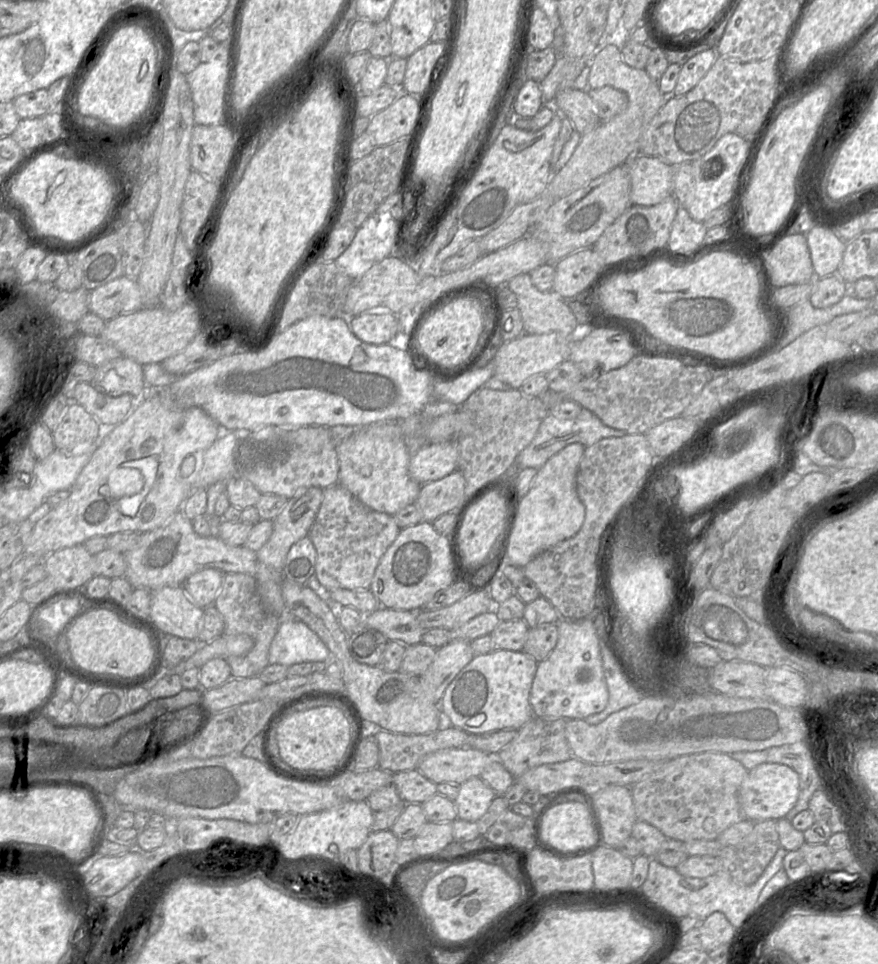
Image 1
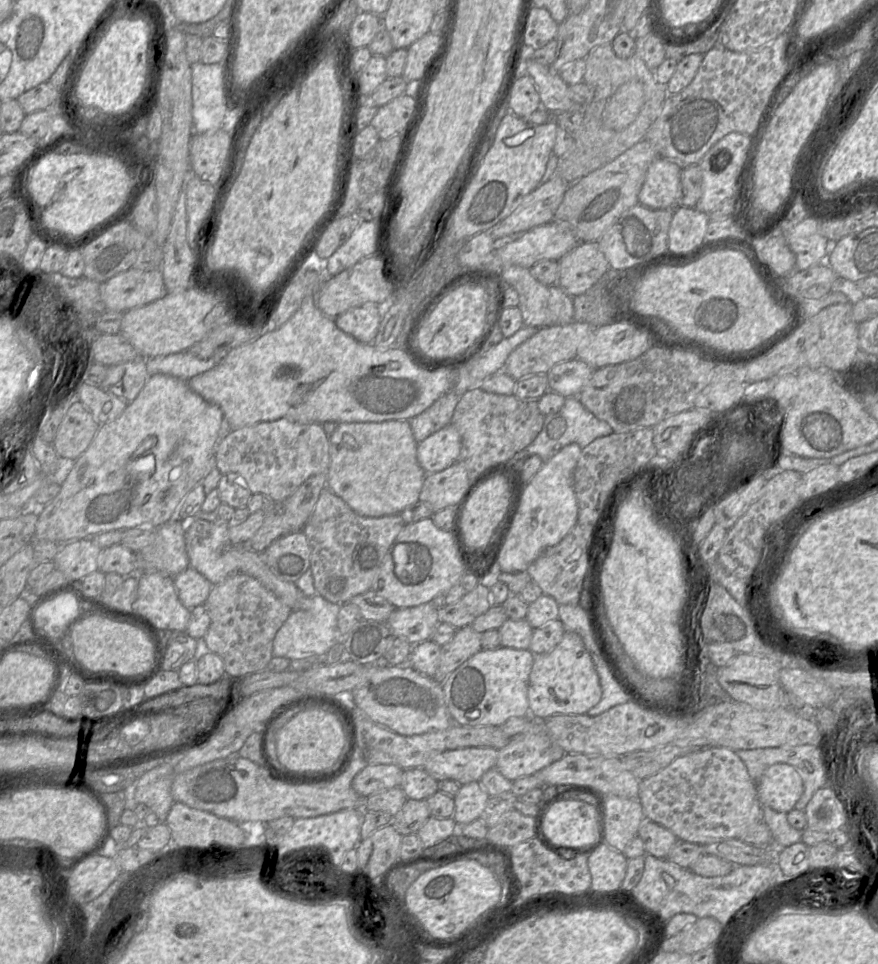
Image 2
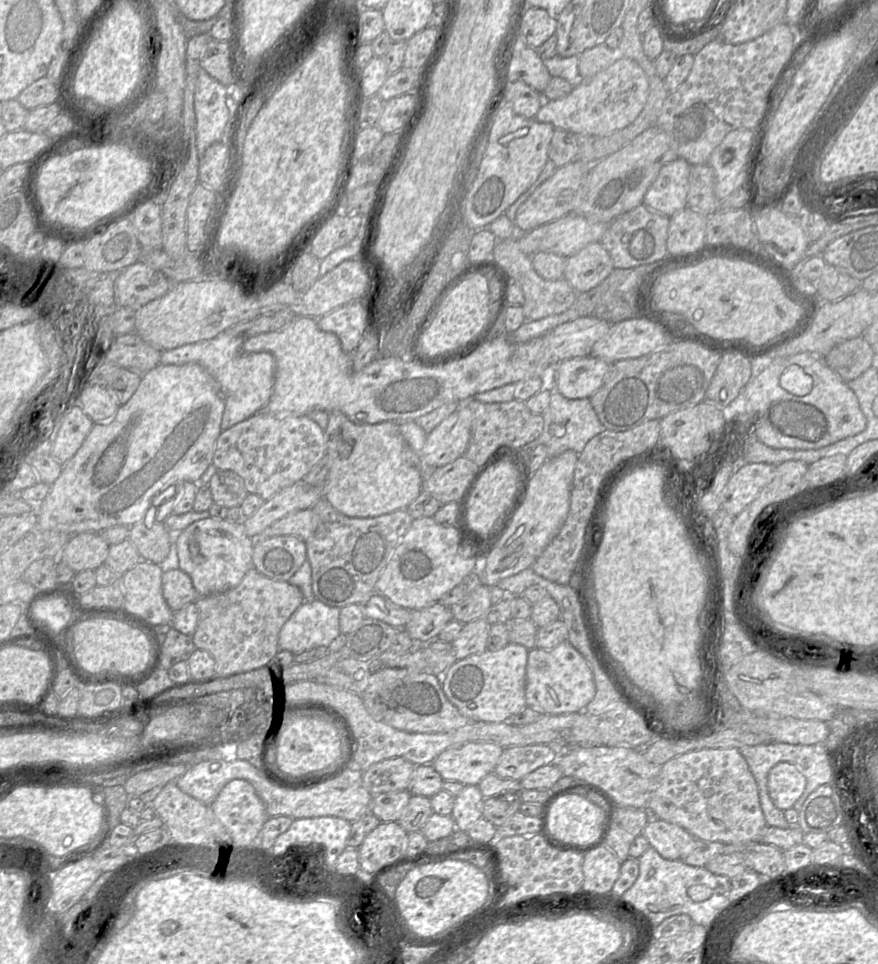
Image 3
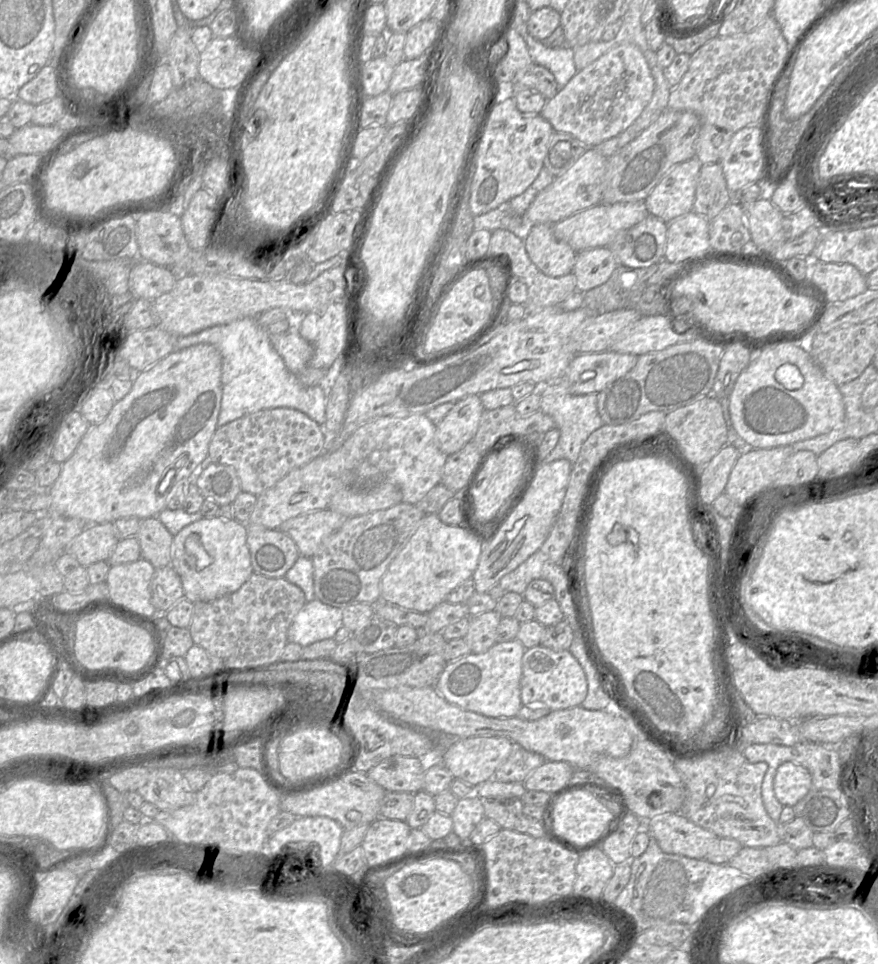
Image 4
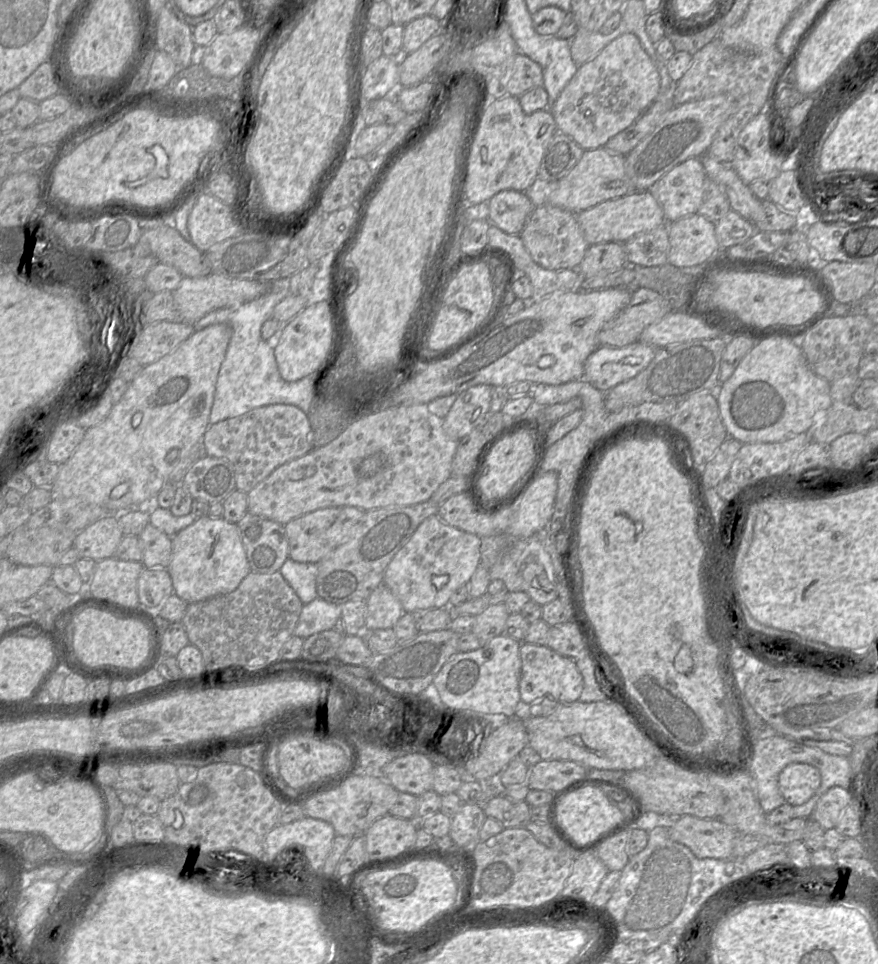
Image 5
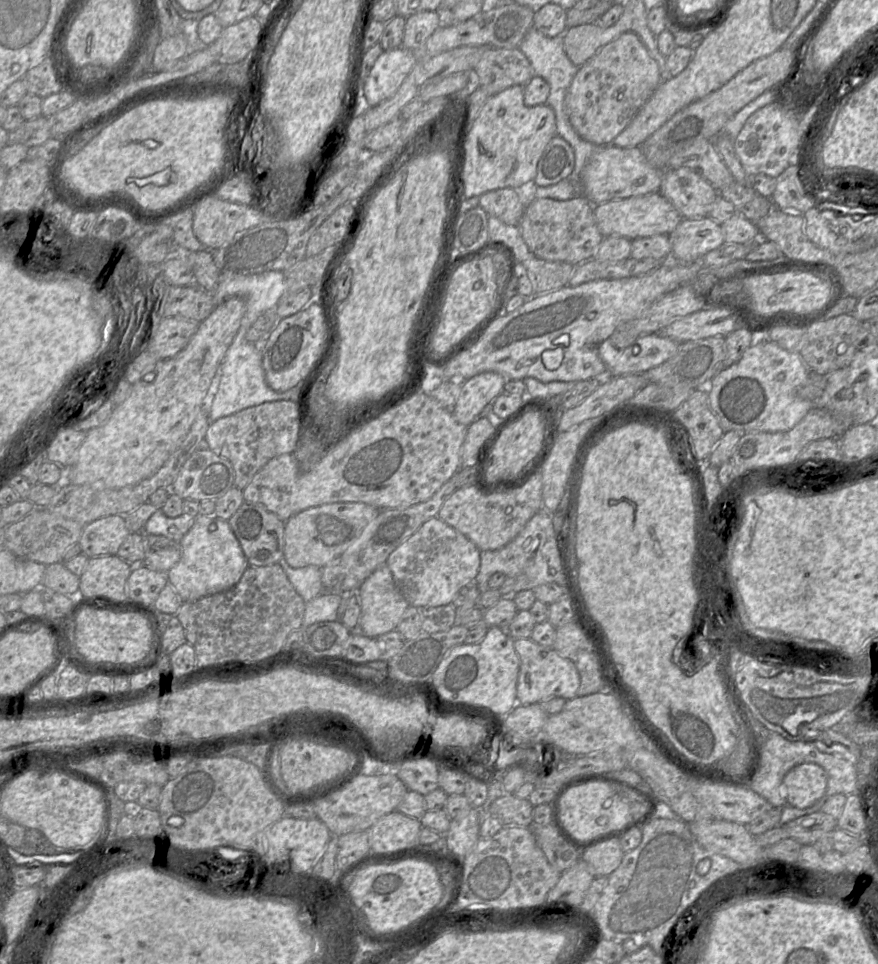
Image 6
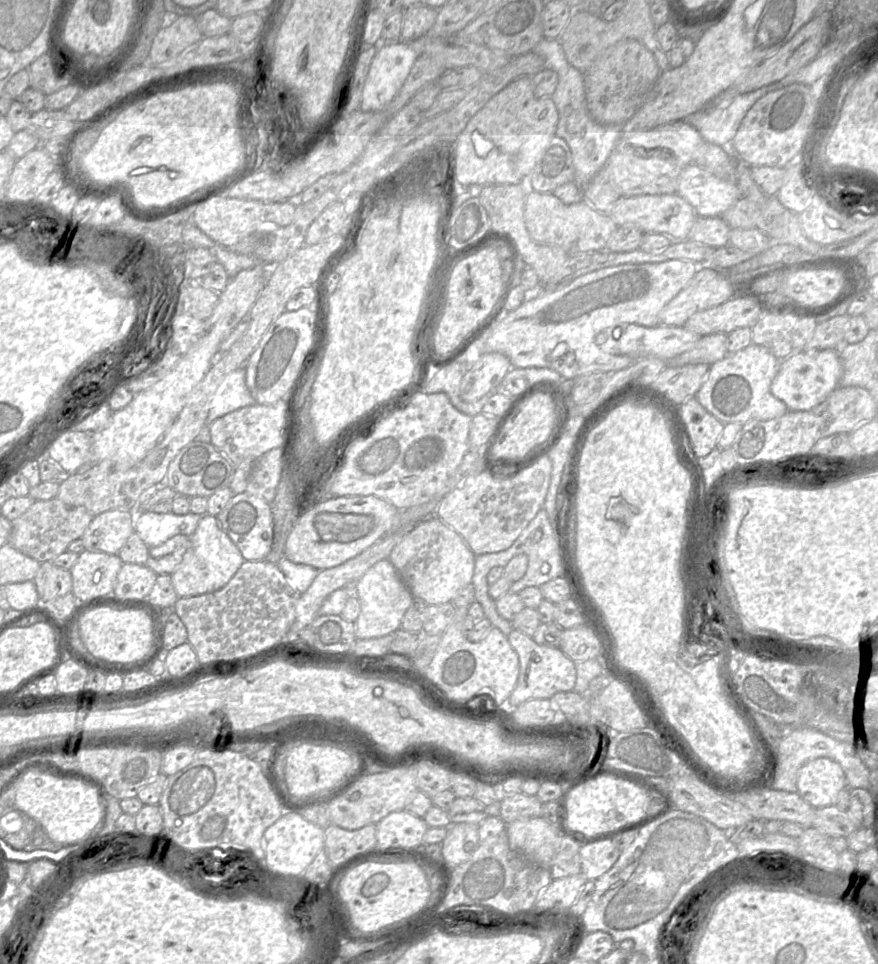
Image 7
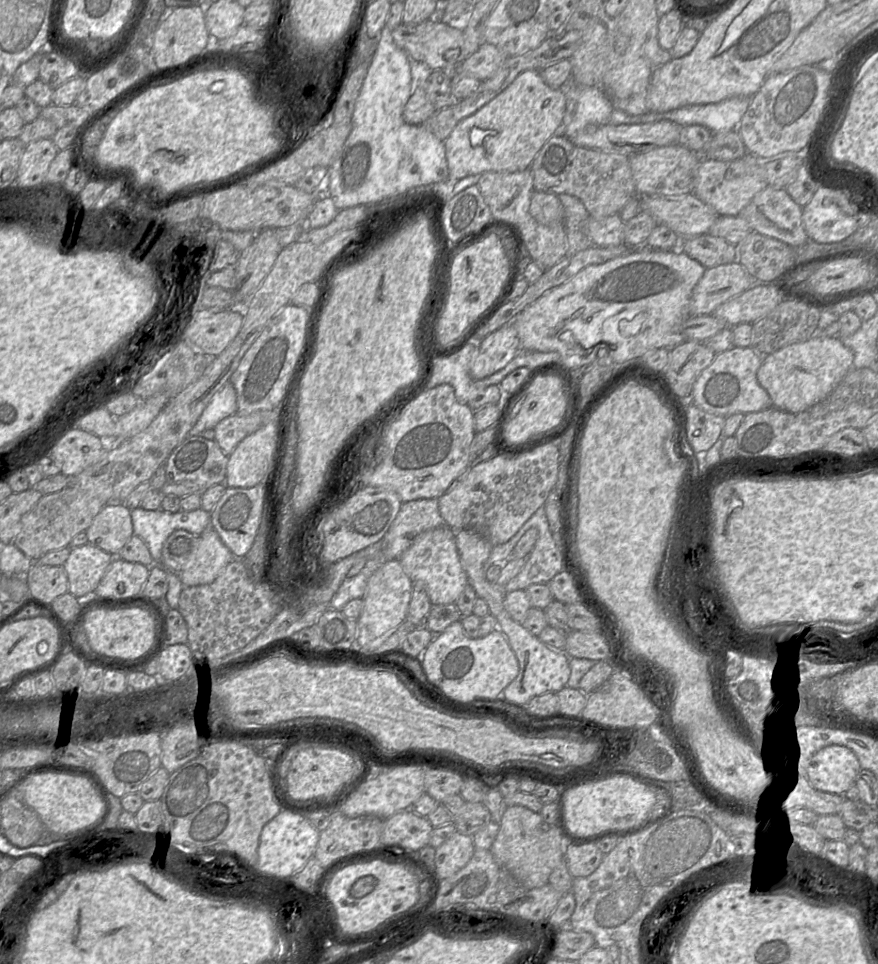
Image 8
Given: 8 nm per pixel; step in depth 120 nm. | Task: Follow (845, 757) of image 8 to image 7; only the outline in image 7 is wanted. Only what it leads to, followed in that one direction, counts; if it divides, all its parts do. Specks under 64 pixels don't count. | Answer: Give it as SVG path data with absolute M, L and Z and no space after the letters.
M820 757L805 763L798 770L797 793L815 809L834 805L844 788L844 771L832 759Z

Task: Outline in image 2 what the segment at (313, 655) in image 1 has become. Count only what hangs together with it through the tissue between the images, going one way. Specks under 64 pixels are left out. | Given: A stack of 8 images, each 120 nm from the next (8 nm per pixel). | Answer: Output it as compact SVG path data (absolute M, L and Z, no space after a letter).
M319 594L303 599L300 609L292 610L286 621L277 631L273 641L273 657L289 660L312 655L325 655L339 641L338 614L341 605L329 602Z

